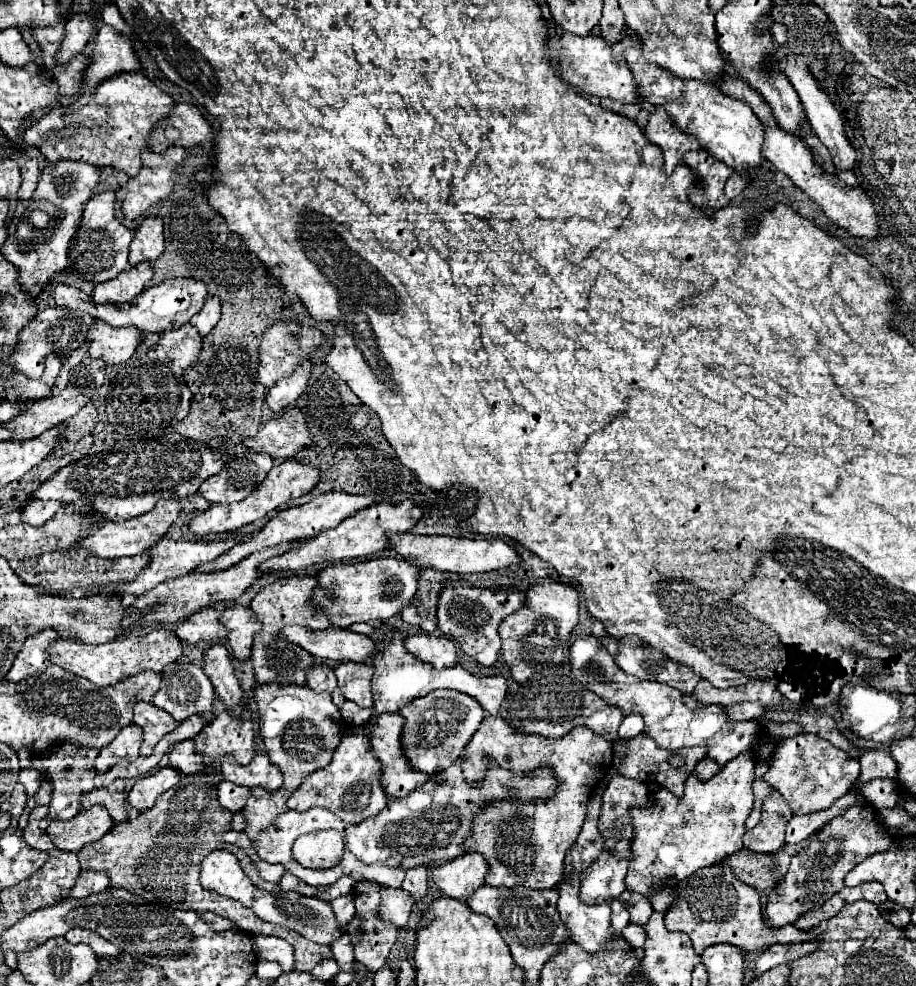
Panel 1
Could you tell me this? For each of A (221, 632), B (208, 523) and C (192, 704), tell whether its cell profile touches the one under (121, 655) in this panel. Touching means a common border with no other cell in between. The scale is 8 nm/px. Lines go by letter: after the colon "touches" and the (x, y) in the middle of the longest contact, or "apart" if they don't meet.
A: touches (175, 634)
B: apart
C: touches (168, 665)

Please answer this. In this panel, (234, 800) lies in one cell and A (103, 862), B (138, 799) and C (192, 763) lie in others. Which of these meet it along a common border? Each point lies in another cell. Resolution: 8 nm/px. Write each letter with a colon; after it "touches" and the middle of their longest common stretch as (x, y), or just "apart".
A: touches (219, 800)
B: apart
C: apart

